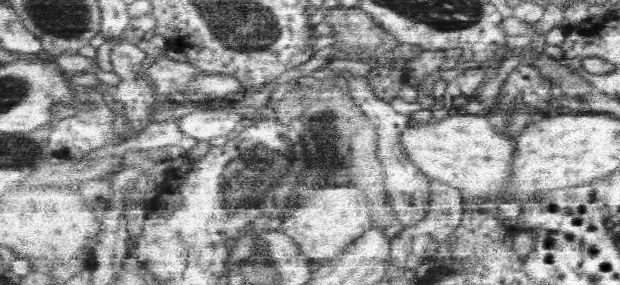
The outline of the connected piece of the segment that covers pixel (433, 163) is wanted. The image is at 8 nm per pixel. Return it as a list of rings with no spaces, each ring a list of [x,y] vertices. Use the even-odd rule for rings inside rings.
[[[444,108],[444,120],[418,128],[406,128],[400,134],[400,146],[406,158],[420,170],[430,182],[440,181],[456,186],[468,198],[468,202],[485,204],[482,198],[493,198],[496,190],[504,186],[509,163],[515,150],[515,141],[496,133],[484,113],[456,111],[452,116]]]

